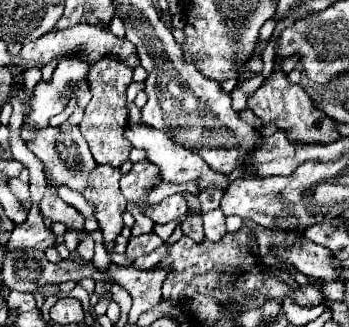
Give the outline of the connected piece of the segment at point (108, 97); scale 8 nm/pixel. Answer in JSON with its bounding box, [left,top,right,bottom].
[78,59,134,167]

